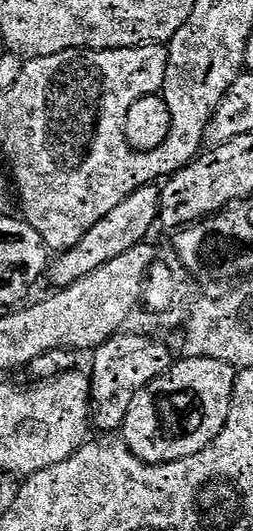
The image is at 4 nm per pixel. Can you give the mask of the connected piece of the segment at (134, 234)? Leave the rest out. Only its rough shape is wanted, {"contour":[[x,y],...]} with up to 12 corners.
{"contour":[[145,185],[49,262],[58,291],[143,244],[161,188]]}

